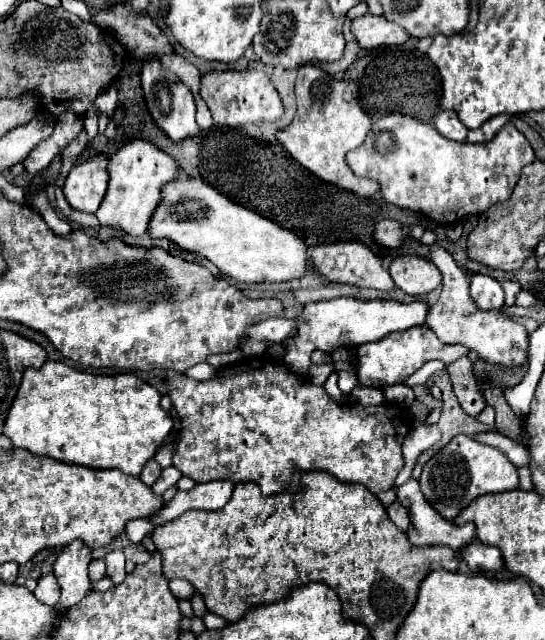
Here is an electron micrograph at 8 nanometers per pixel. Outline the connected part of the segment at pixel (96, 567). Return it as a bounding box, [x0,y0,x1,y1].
[89,560,105,584]

